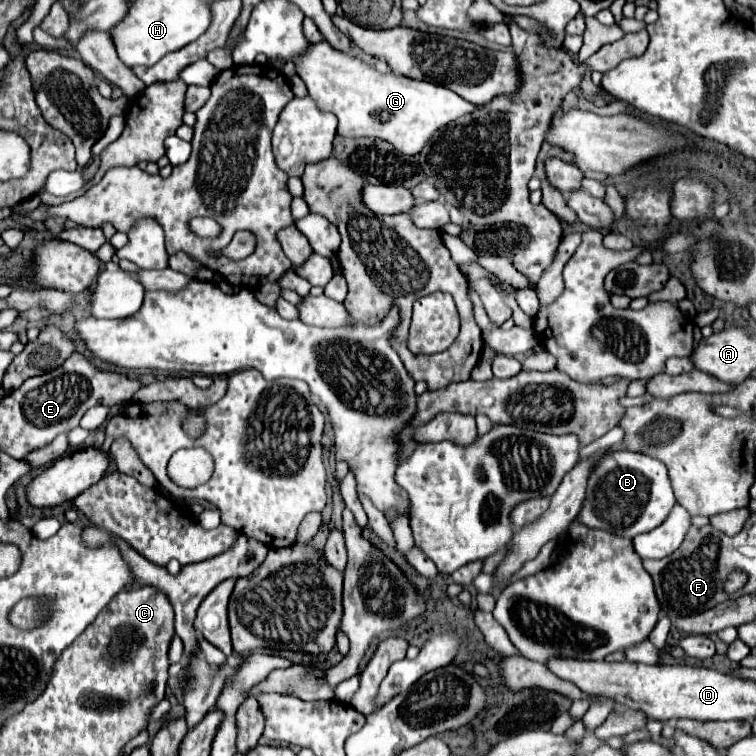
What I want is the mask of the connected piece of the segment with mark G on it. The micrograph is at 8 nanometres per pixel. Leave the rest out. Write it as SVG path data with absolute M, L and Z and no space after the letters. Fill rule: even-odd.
M327 41L309 45L295 65L297 75L305 81L317 107L339 119L339 135L383 139L399 153L407 155L417 155L439 127L477 109L477 105L467 103L451 89L437 83L409 79L393 71L379 73L361 59L345 51L335 51Z

